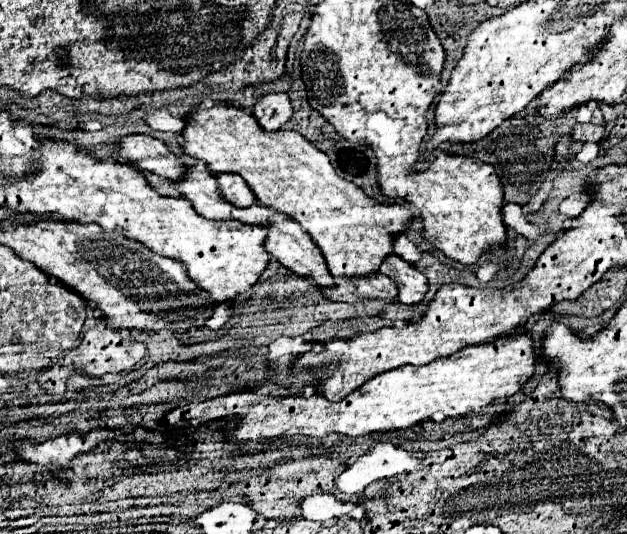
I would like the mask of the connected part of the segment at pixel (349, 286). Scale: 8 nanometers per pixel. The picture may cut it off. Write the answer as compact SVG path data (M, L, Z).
M382 273L362 275L362 277L340 277L332 287L320 287L322 295L332 301L348 301L356 303L368 297L380 297L386 301L396 299L396 285Z

